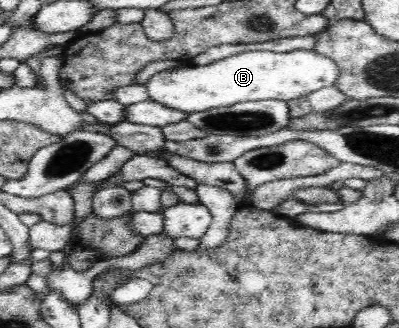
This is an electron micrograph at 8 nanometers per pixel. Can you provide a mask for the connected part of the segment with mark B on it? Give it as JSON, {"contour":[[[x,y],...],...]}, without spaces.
{"contour":[[[312,50],[242,52],[209,65],[189,64],[157,72],[145,83],[150,100],[180,112],[204,112],[253,100],[288,101],[326,87],[336,87],[339,70],[331,58]]]}

